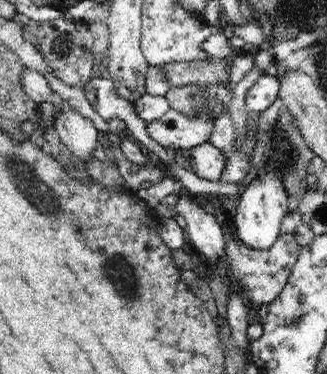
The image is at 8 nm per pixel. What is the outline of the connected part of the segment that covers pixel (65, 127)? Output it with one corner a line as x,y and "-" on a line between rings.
56,100
55,105
62,108
61,115
54,121
60,142
66,145
83,163
95,159
95,149
100,144
100,131
89,119
79,115
62,101

